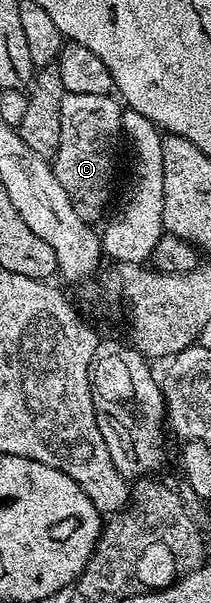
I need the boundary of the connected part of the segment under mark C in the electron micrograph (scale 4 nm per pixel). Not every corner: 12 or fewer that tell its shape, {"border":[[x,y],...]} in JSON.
{"border":[[62,96],[51,165],[89,224],[109,209],[121,103]]}

